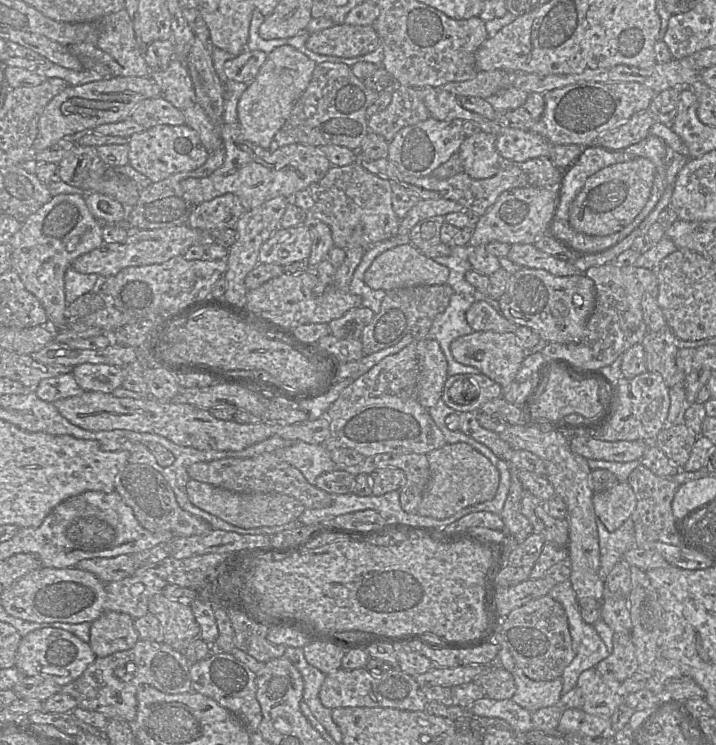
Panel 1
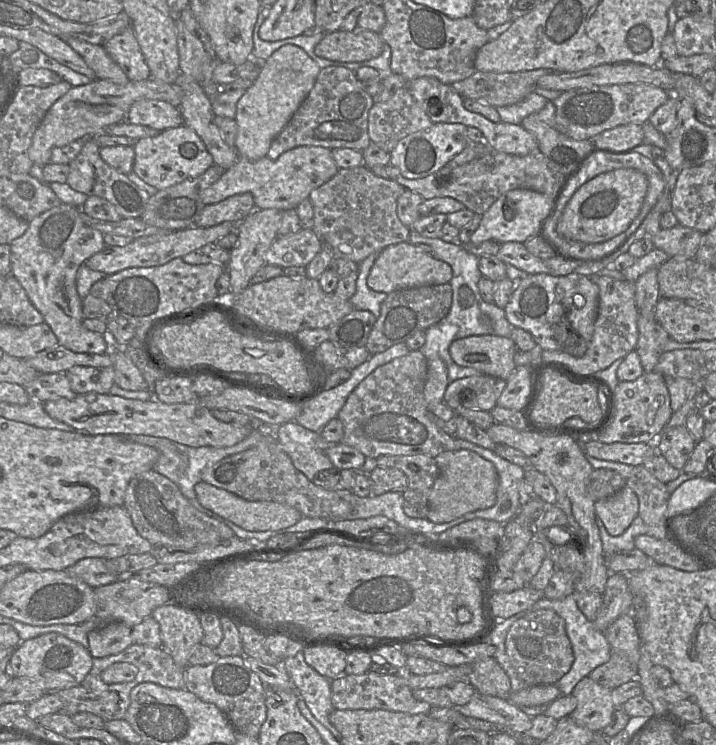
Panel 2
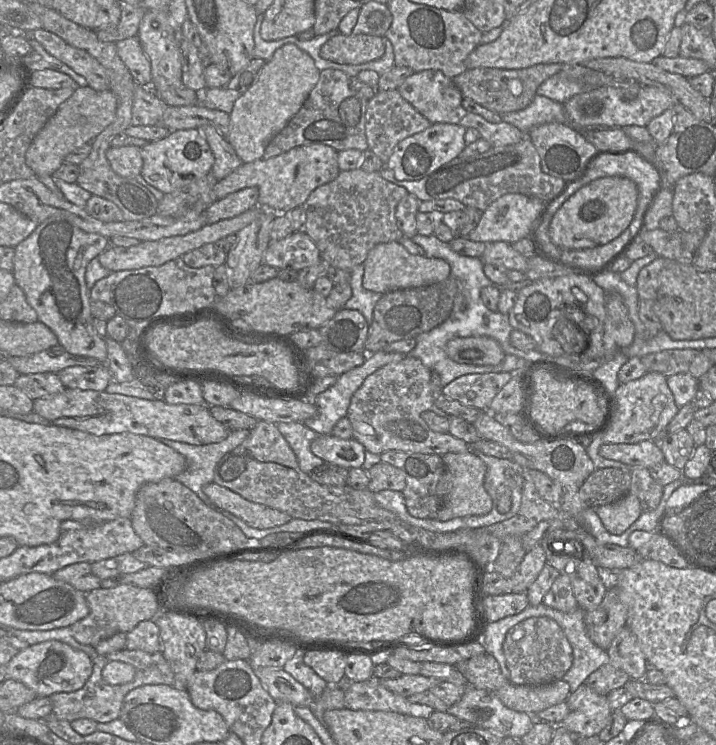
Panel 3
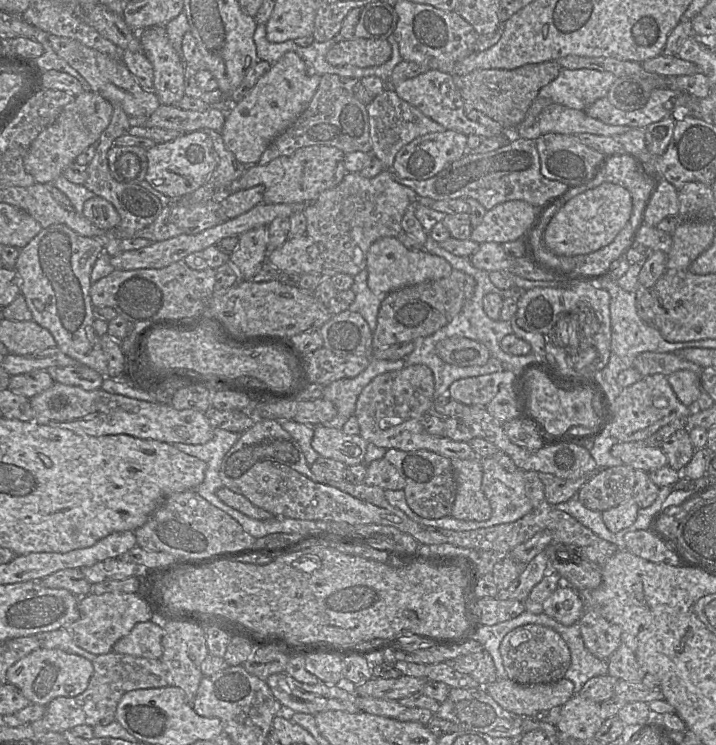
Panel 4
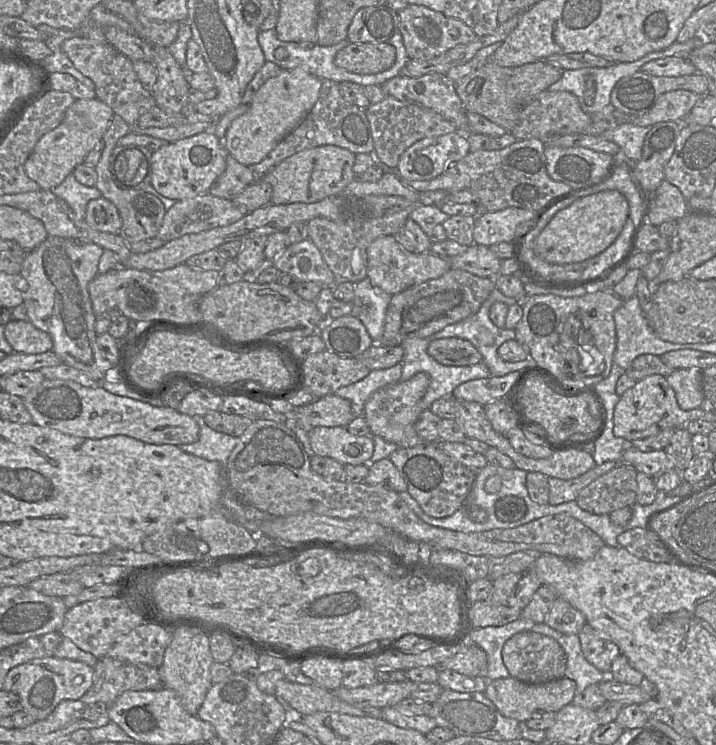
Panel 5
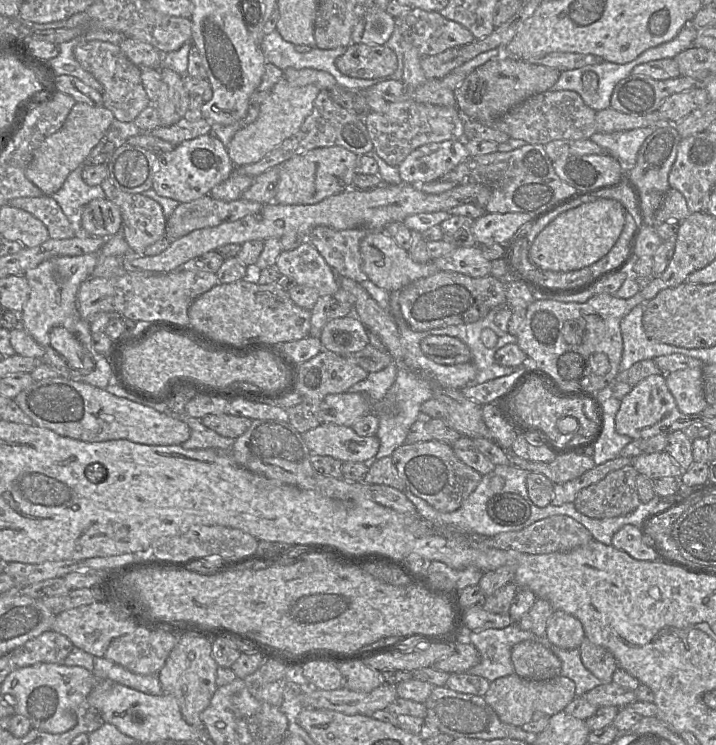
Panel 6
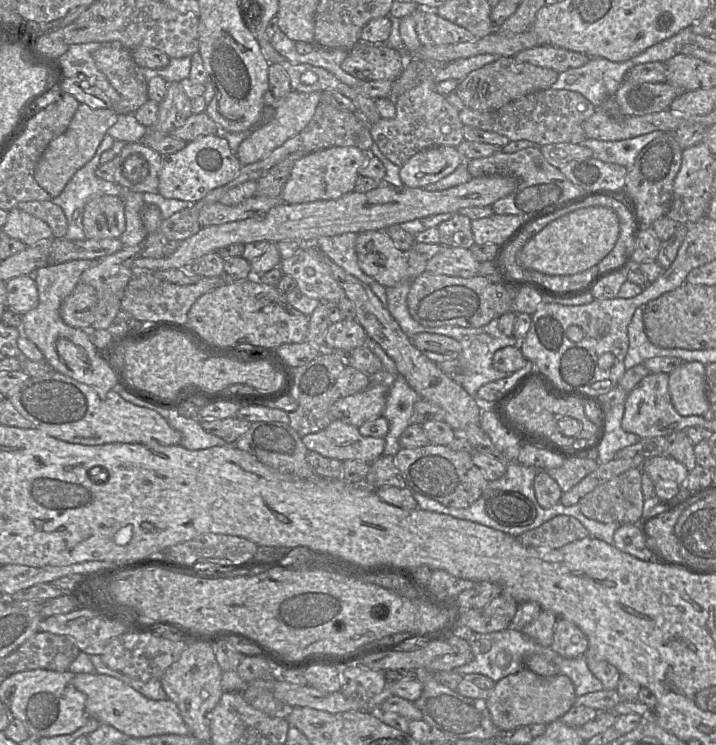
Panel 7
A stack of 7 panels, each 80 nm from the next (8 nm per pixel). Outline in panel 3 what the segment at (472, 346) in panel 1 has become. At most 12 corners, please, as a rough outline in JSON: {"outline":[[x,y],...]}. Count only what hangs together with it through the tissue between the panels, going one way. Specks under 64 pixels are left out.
{"outline":[[487,336],[455,337],[446,354],[459,364],[495,366],[506,354]]}

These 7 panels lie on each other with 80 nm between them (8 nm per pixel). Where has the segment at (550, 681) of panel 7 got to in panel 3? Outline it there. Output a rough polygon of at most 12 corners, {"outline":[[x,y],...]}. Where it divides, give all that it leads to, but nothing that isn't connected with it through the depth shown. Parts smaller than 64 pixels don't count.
{"outline":[[562,679],[536,686],[509,681],[495,692],[505,706],[537,713],[564,702]]}

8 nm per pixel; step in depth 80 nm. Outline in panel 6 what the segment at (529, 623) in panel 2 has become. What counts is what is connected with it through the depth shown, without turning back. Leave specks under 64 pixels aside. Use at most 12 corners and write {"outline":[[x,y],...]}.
{"outline":[[535,641],[513,646],[515,674],[531,681],[561,675],[560,659]]}

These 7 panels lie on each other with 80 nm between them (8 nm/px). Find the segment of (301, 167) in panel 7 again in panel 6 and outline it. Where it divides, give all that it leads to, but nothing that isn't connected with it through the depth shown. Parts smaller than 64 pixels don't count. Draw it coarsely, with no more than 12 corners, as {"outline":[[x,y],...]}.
{"outline":[[323,147],[279,165],[273,203],[316,204],[353,187],[360,156]]}

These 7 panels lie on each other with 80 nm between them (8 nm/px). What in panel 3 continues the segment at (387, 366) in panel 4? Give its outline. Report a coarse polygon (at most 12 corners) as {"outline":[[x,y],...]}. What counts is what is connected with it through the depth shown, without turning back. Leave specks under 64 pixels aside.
{"outline":[[369,353],[361,366],[310,398],[318,412],[304,425],[331,434],[366,377],[406,355]]}

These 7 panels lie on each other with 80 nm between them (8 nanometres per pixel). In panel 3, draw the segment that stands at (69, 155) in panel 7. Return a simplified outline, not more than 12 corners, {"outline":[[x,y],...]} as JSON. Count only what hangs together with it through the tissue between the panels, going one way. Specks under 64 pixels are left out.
{"outline":[[78,87],[35,136],[26,164],[52,176],[113,123],[111,90]]}

